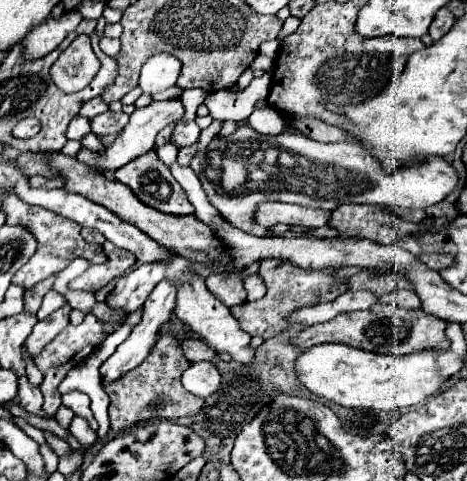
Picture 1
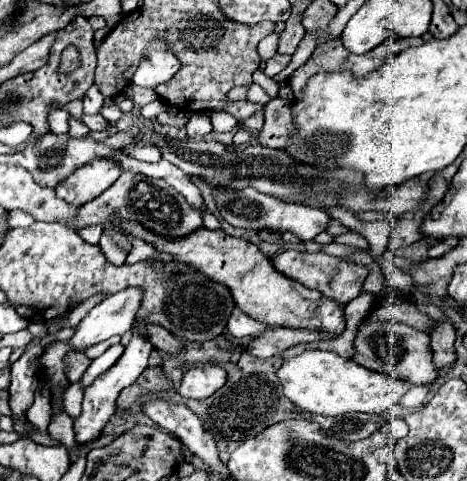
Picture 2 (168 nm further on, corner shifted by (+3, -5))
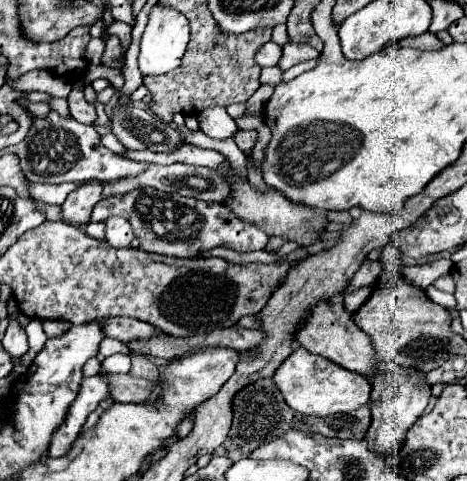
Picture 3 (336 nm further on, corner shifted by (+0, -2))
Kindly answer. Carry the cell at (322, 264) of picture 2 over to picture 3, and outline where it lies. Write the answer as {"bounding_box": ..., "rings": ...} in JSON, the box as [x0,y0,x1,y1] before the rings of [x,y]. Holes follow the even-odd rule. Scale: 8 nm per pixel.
{"bounding_box":[346,261,380,291],"rings":[[[364,261],[362,267],[358,269],[358,273],[354,275],[354,281],[350,281],[350,289],[346,289],[346,291],[374,285],[378,281],[378,275],[380,275],[380,263],[378,261]]]}

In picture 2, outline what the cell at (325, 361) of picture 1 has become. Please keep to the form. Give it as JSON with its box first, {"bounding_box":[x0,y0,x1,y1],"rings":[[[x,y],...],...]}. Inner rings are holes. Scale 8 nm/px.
{"bounding_box":[277,350,409,416],"rings":[[[305,350],[303,354],[289,358],[277,372],[277,378],[283,384],[285,396],[299,408],[325,416],[339,416],[349,412],[367,412],[383,414],[389,408],[397,406],[399,400],[407,394],[409,382],[391,378],[381,372],[371,372],[353,360],[341,358],[335,352],[327,350]]]}

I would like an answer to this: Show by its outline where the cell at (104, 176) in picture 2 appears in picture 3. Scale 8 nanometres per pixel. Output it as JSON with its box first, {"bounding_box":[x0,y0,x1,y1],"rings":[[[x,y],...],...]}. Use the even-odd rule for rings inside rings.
{"bounding_box":[62,181,102,225],"rings":[[[100,181],[84,183],[82,189],[76,189],[64,201],[62,221],[72,223],[72,225],[88,225],[90,213],[94,209],[94,205],[100,201],[100,197],[102,197],[102,183]]]}

